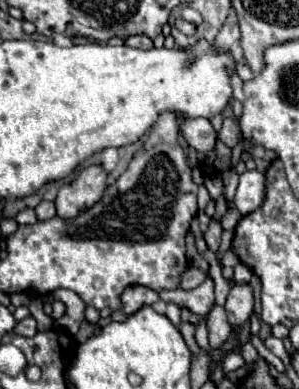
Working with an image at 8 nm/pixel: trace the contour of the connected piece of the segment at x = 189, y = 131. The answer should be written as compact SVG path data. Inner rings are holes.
M187 118L181 124L181 134L187 140L187 144L201 154L207 154L215 148L217 134L207 118L193 118L193 120Z

